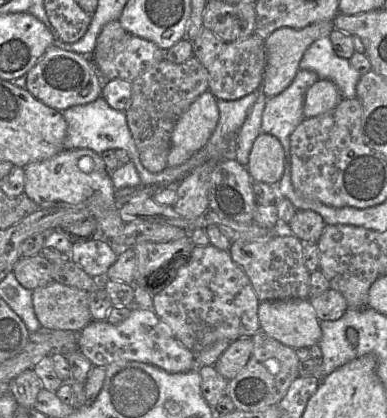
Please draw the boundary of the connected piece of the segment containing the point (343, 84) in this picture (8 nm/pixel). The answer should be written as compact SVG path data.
M328 35L320 37L306 49L299 68L315 72L319 79L332 81L343 98L356 98L356 86L361 75L348 59L335 54Z

